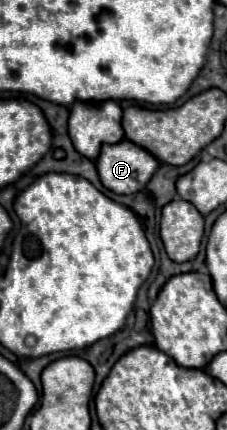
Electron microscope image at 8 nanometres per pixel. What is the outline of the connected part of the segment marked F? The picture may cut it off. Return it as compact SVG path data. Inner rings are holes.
M123 139L115 145L103 145L95 165L105 189L117 195L133 195L145 189L159 161L149 151Z

